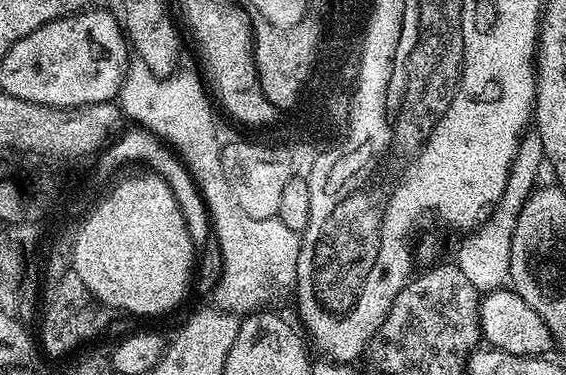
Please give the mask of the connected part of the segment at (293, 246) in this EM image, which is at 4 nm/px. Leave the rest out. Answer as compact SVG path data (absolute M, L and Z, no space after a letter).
M136 64L128 71L124 79L124 89L120 91L118 98L122 103L122 114L125 119L133 118L137 127L149 130L151 134L157 134L163 142L167 142L177 154L180 160L190 172L190 176L196 182L204 203L208 205L208 217L214 237L222 248L222 280L214 291L215 305L221 310L227 310L229 314L247 316L259 311L276 292L284 294L296 285L296 273L298 272L298 256L300 255L301 235L291 230L279 216L266 220L254 220L236 202L234 192L226 180L226 172L222 168L222 141L216 135L216 122L212 119L213 103L204 99L204 90L200 87L199 73L183 74L165 80L157 76L143 65Z

